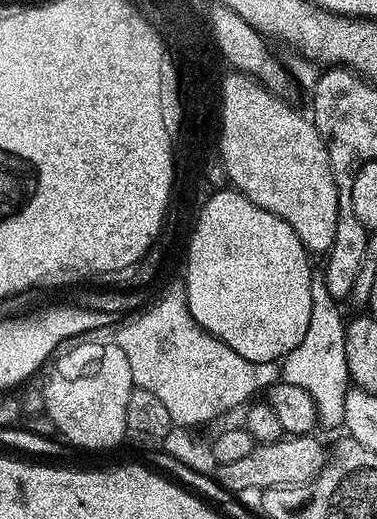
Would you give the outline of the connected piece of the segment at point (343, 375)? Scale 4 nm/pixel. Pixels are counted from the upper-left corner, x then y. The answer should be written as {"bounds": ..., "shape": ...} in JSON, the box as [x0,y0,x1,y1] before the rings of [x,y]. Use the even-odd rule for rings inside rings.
{"bounds":[280,269,351,428],"shape":[[[313,269],[311,276],[311,317],[308,323],[307,333],[303,341],[286,355],[280,365],[280,379],[282,383],[298,386],[310,394],[315,402],[318,425],[325,428],[339,428],[345,421],[346,394],[351,387],[349,367],[346,360],[346,332],[345,318],[342,318],[339,310],[339,302],[327,288],[326,274],[324,269]]]}

